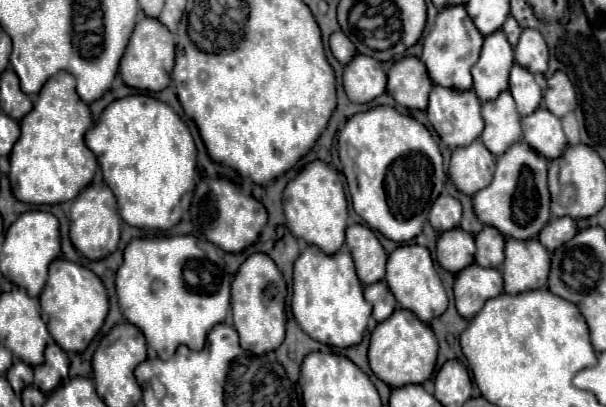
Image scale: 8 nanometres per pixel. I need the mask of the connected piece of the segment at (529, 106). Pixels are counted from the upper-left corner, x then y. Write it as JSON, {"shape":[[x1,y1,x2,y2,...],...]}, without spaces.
{"shape":[[514,65,510,71,508,89,510,89,510,93,518,105,518,113,522,117,536,111,536,107,540,107,540,103,542,103,542,89,538,87,534,75,520,65]]}

